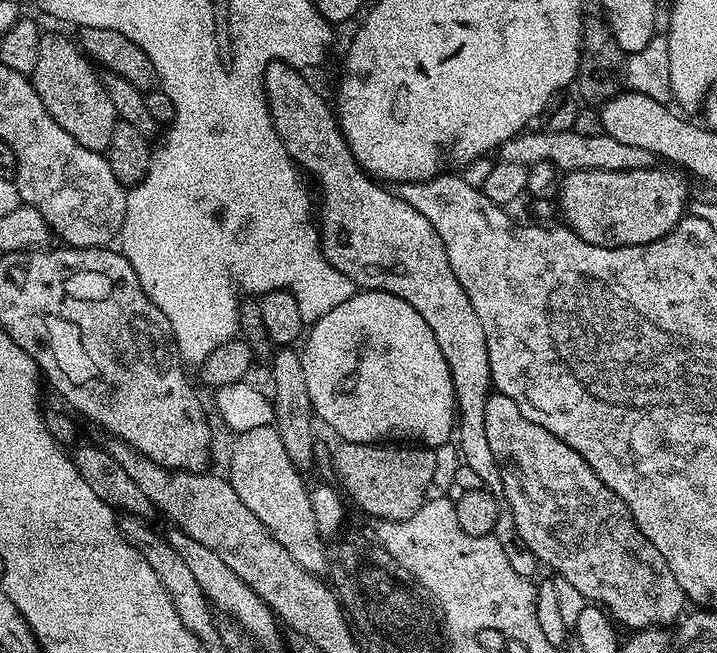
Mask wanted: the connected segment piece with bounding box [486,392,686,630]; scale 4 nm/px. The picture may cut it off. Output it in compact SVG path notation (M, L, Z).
M501 392L489 396L486 402L486 438L490 442L490 451L494 454L494 462L498 462L498 470L504 487L502 500L507 511L513 514L513 529L516 535L520 536L526 546L533 551L536 559L544 568L545 566L553 568L552 572L555 575L570 582L570 585L584 595L588 602L605 609L617 625L625 624L628 630L672 626L681 619L682 613L685 611L686 597L682 586L678 586L678 578L674 578L670 566L666 566L666 558L662 558L662 553L655 548L654 542L650 542L650 538L646 538L646 534L642 534L642 530L634 522L632 512L626 506L626 502L622 502L622 498L618 498L618 494L614 494L614 490L610 490L610 486L606 486L606 482L602 482L602 478L598 478L598 474L594 474L594 470L584 461L582 454L578 454L578 450L566 446L566 442L562 442L554 434L550 434L550 430L530 422L530 418L526 418L526 414L522 414L522 410L518 410L518 402L514 402L514 398L506 398L506 394Z

